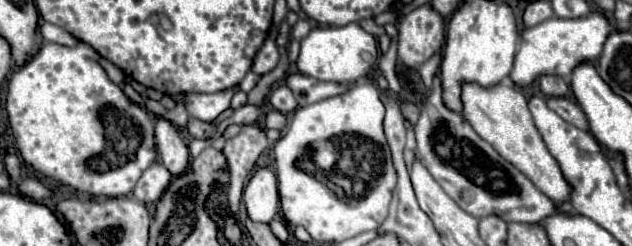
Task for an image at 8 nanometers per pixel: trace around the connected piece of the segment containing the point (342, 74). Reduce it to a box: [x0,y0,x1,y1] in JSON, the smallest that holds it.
[297,24,379,84]

